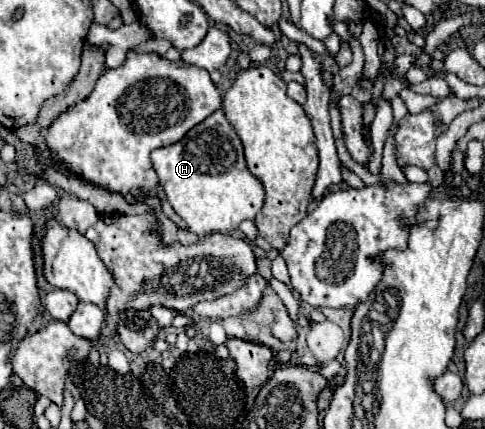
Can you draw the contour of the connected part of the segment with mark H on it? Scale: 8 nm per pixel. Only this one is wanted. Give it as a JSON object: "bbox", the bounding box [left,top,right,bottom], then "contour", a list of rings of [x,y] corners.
{"bbox":[151,109,263,237],"contour":[[[221,109],[195,125],[181,141],[155,149],[151,161],[173,211],[197,237],[215,231],[233,233],[245,219],[255,219],[263,207],[263,185],[249,173],[241,139]]]}

